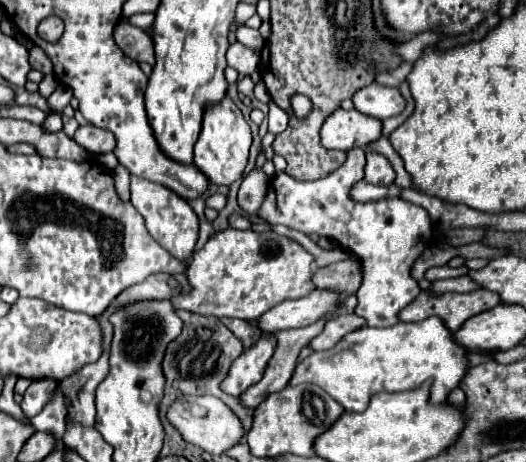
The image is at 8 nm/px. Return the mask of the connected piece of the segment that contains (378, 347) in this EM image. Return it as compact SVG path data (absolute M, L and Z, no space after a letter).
M430 316L422 322L398 322L394 326L388 328L370 328L368 326L368 338L364 338L358 344L352 344L352 348L342 350L338 354L320 358L320 360L310 360L308 366L304 366L306 362L298 362L292 378L290 378L290 386L296 384L318 384L322 390L326 390L338 404L342 404L342 408L346 412L364 412L368 406L370 396L378 394L378 392L404 392L404 390L412 390L418 388L424 382L430 382L430 402L444 402L444 398L448 396L448 392L452 388L456 388L462 380L462 376L466 374L466 352L464 348L460 348L454 340L452 340L452 332L446 330L446 326L442 324L442 320L438 316Z

